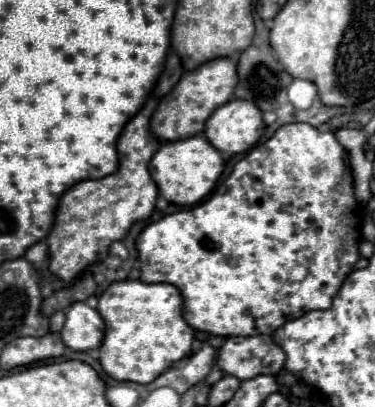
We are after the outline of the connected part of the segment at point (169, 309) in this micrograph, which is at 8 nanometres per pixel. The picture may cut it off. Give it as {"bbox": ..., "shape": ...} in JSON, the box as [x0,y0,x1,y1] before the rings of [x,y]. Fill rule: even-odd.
{"bbox":[97,281,195,383],"shape":[[[117,281],[99,297],[97,311],[105,321],[99,361],[103,371],[115,381],[151,383],[167,367],[191,353],[195,331],[183,319],[183,297],[175,285]]]}

